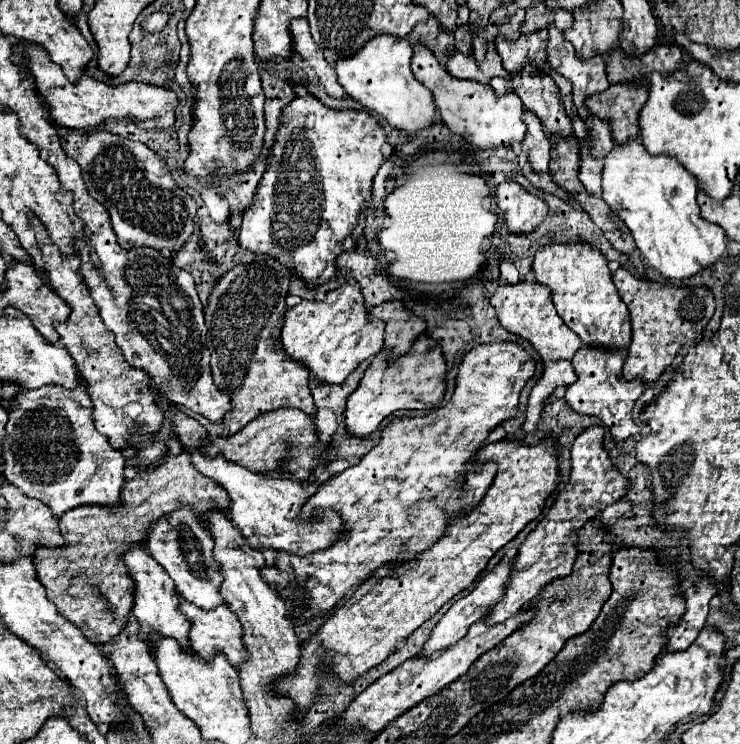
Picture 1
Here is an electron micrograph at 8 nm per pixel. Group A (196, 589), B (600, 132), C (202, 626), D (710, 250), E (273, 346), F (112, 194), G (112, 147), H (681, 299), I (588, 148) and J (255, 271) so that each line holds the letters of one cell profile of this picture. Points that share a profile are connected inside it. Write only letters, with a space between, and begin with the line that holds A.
A
B I
C
D
E J
F G
H

